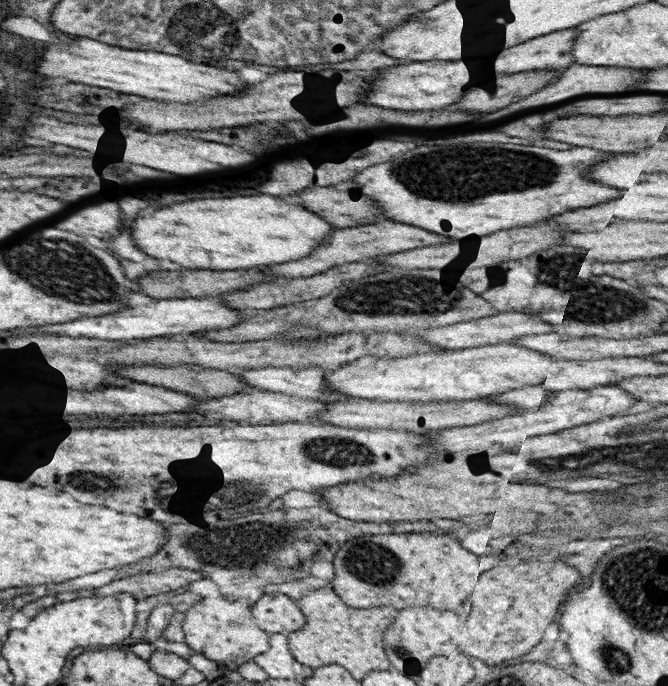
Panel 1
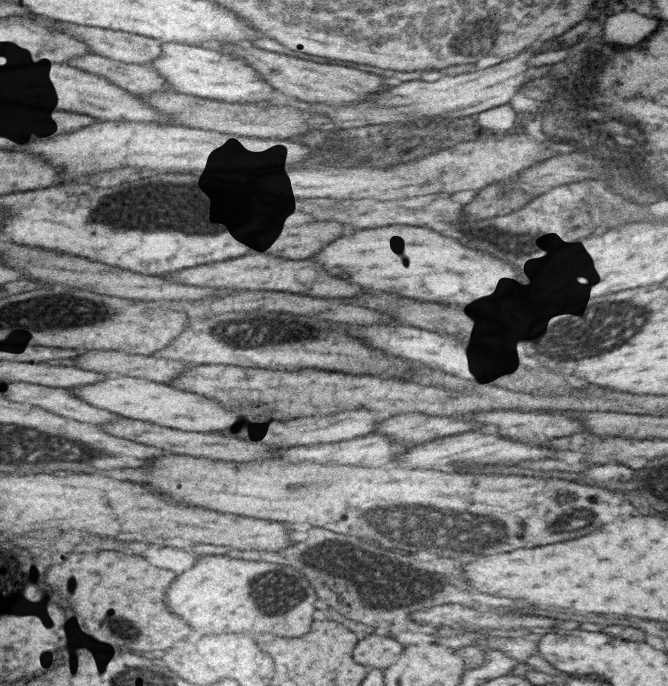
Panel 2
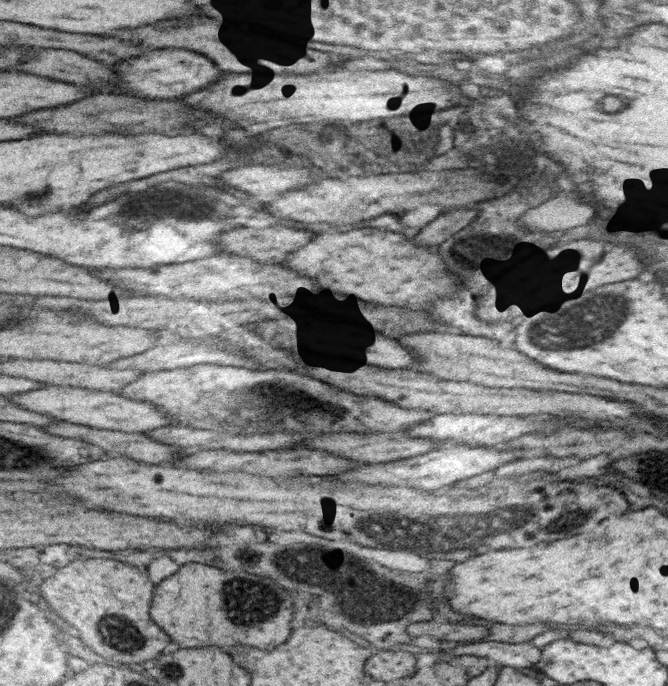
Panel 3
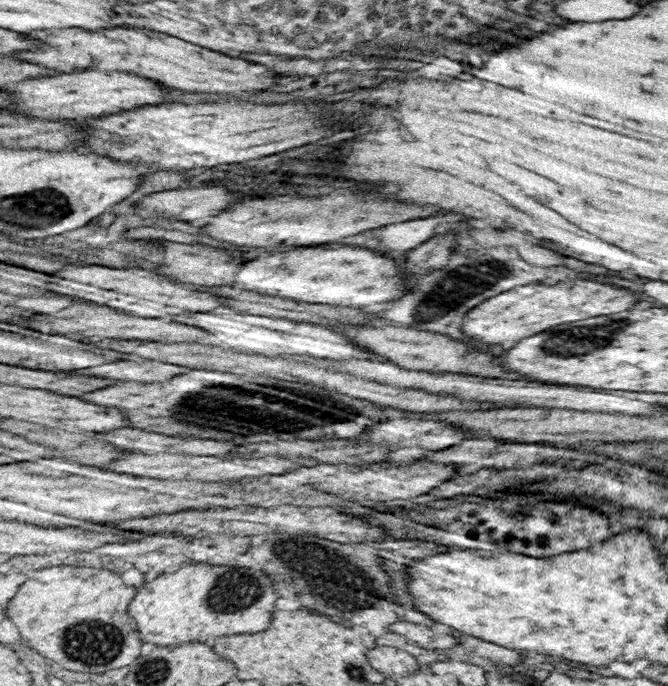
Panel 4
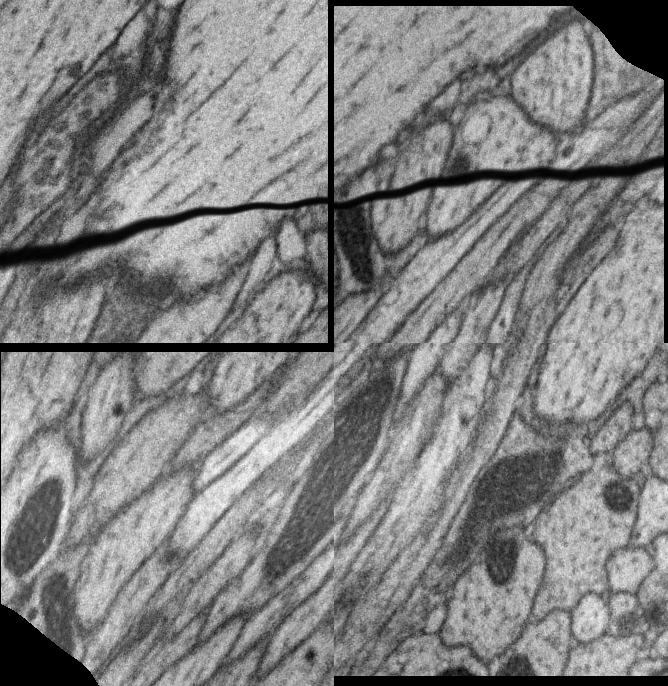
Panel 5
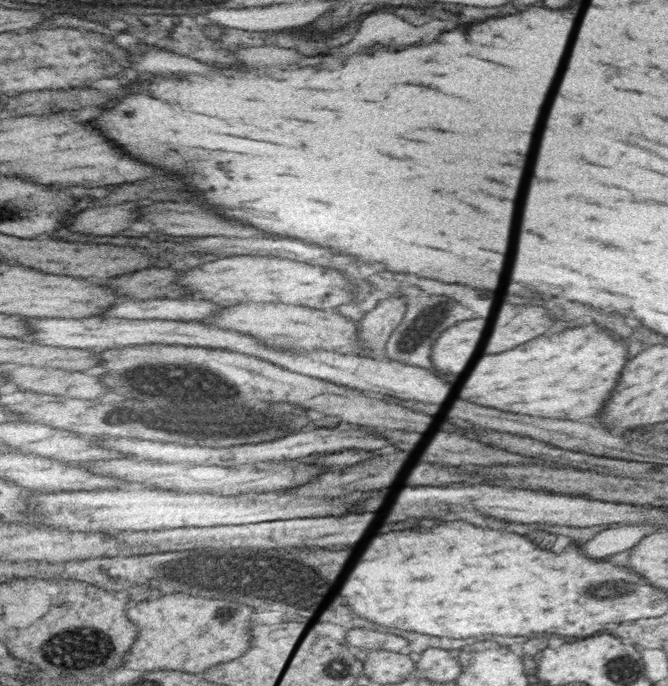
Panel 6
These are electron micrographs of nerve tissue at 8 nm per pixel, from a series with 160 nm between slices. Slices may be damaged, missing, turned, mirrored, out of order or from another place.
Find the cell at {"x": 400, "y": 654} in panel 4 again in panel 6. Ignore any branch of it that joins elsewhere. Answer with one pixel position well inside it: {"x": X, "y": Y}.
{"x": 386, "y": 667}

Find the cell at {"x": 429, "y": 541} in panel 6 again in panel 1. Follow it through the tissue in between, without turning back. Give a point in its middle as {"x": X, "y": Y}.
{"x": 1, "y": 534}

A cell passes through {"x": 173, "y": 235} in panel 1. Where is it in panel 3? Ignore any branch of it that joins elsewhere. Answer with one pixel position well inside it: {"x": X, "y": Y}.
{"x": 367, "y": 263}

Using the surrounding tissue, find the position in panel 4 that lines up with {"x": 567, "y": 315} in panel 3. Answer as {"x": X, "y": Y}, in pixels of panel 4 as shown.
{"x": 584, "y": 326}

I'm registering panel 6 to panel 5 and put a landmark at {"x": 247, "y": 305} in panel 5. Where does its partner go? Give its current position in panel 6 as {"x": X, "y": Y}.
{"x": 326, "y": 252}

